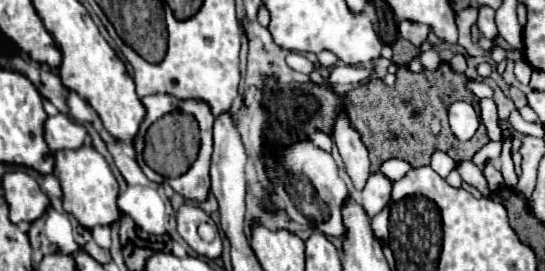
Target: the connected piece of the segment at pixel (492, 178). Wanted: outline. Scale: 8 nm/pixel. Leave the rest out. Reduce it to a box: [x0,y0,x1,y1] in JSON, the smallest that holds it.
[483,159,503,191]

